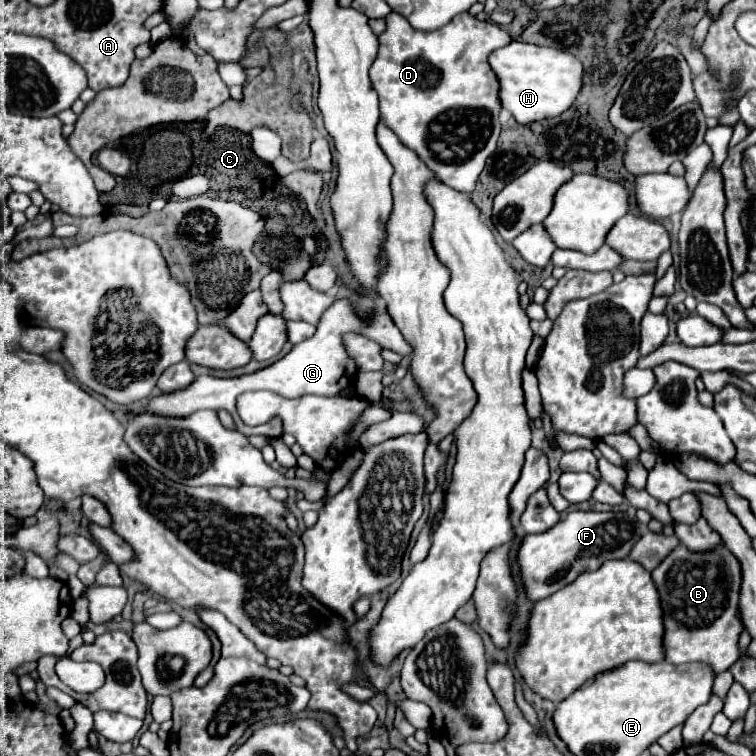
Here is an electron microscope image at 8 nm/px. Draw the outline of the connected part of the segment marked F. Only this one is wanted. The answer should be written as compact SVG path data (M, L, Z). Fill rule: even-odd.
M570 512L548 532L524 536L518 550L518 562L528 598L542 600L558 592L572 584L582 572L598 570L606 558L628 558L640 536L642 524L636 518L628 518L626 512Z

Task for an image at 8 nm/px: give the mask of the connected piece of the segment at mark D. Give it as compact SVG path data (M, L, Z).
M390 12L386 16L386 30L378 38L380 50L370 68L370 80L380 96L382 120L394 130L402 144L414 150L420 156L420 160L430 170L434 170L434 174L444 184L470 196L486 164L486 158L496 150L500 134L500 82L488 64L488 56L494 50L510 44L510 34L498 28L498 24L478 20L468 12L452 18L452 22L438 30L420 32L412 30L404 16Z

